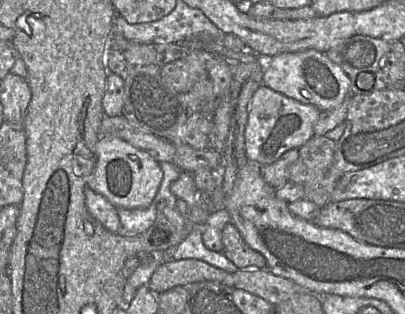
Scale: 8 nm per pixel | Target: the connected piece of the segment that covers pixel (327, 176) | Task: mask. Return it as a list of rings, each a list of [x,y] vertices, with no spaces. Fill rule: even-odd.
[[[313,136],[299,148],[299,158],[289,173],[289,181],[304,187],[304,199],[320,208],[331,202],[331,193],[341,178],[333,166],[336,144],[325,136]]]

